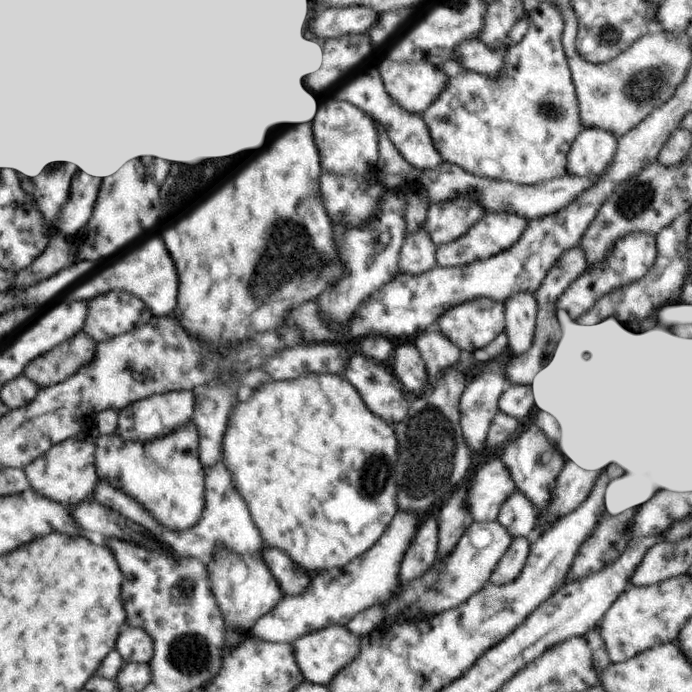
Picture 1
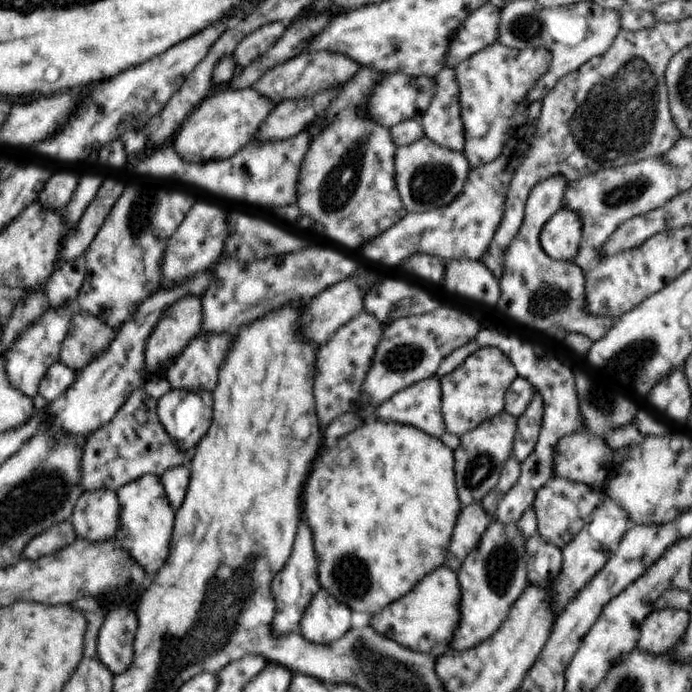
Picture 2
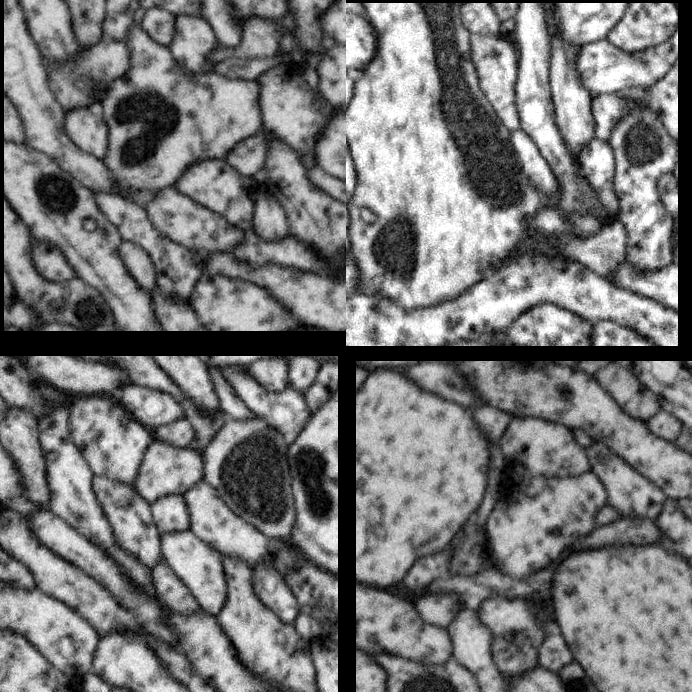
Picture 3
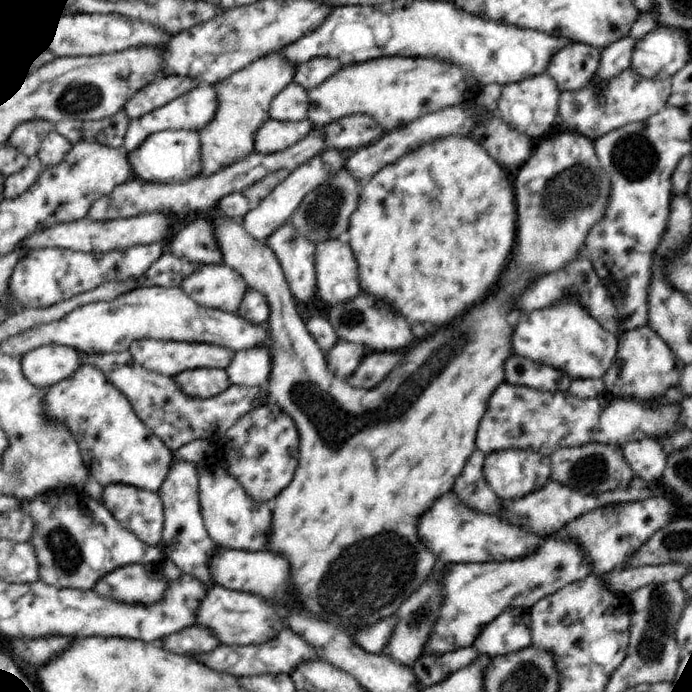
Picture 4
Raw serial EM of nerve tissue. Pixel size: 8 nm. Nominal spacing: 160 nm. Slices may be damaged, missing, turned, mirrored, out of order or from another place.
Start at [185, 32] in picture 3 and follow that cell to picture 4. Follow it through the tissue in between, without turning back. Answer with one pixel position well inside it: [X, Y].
[16, 524]

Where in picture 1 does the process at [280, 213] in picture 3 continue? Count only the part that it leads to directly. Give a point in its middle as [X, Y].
[419, 253]

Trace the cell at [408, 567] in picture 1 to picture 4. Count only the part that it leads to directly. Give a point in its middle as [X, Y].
[354, 130]

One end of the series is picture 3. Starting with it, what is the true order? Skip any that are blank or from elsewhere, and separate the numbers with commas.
3, 1, 4, 2

